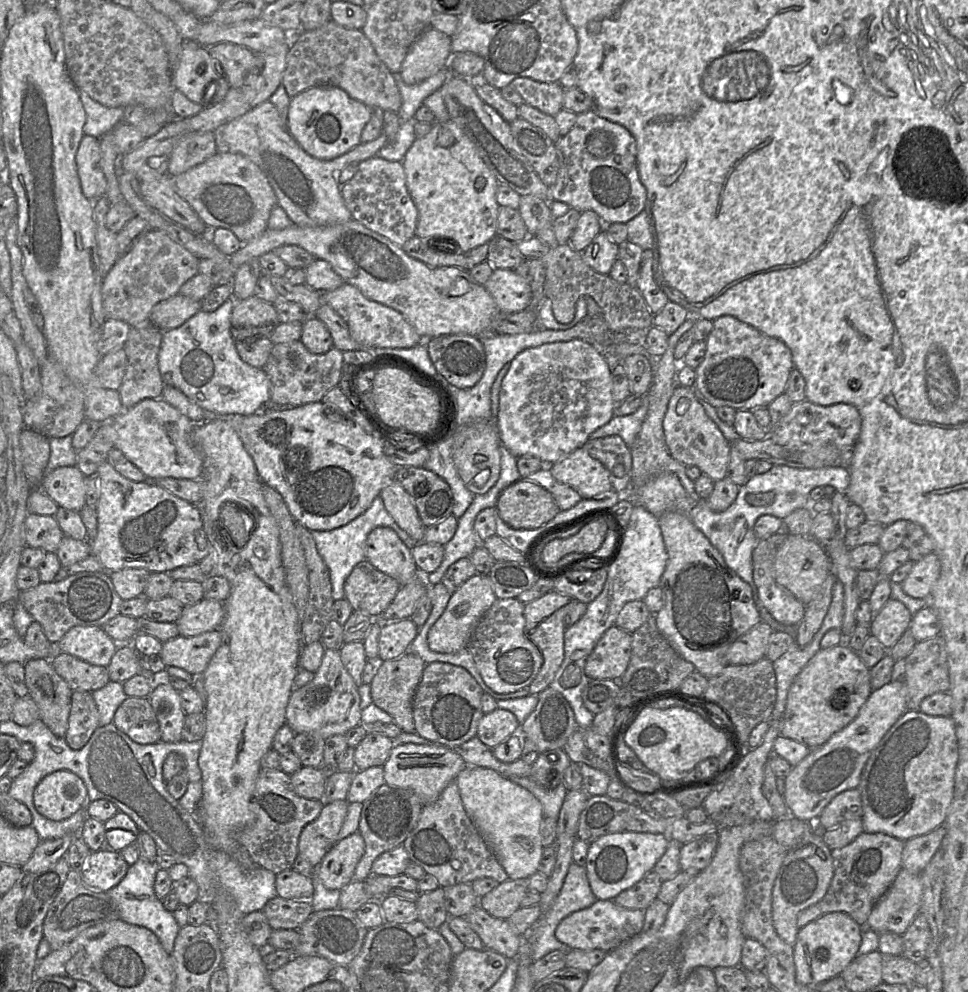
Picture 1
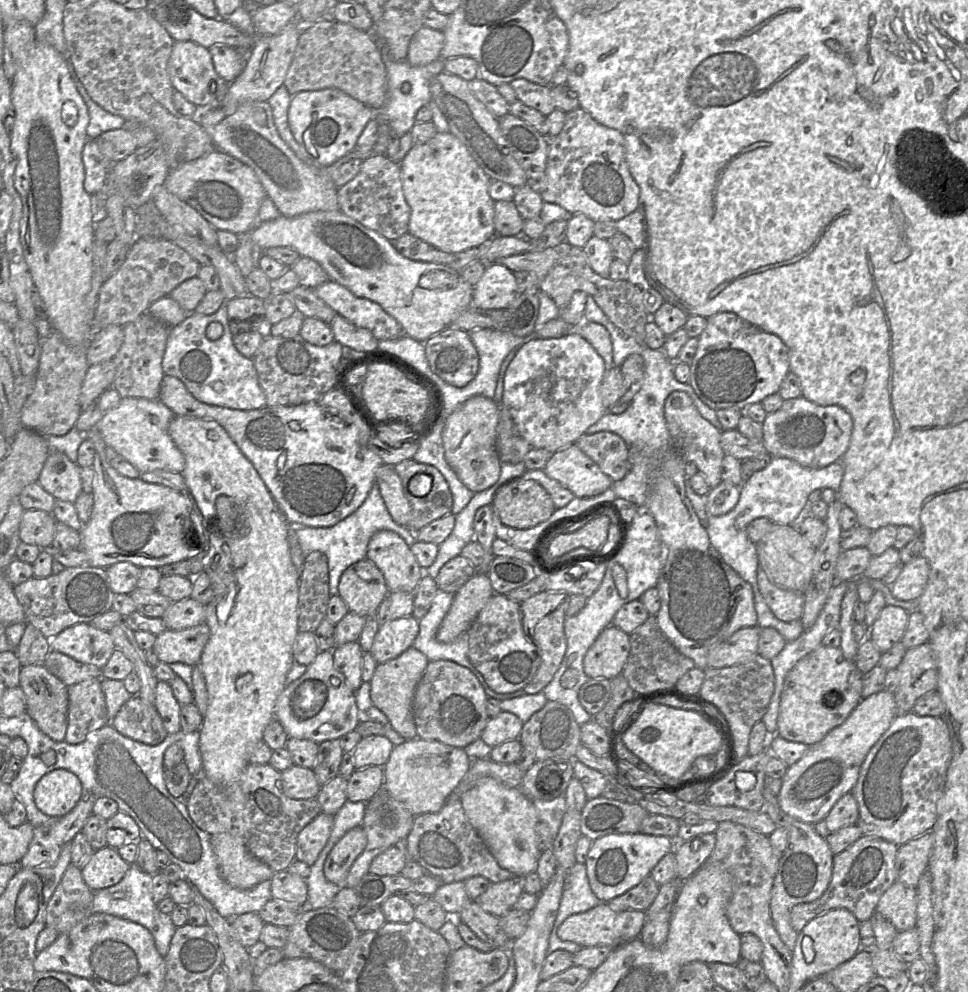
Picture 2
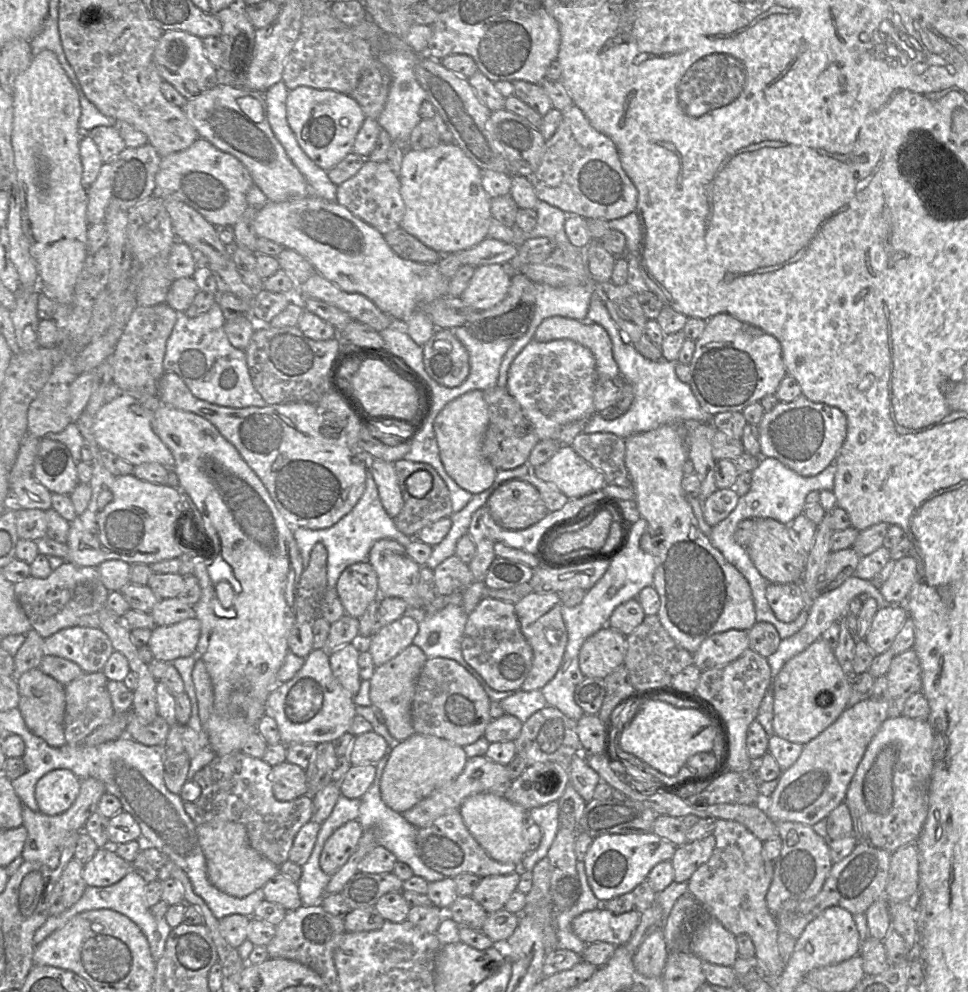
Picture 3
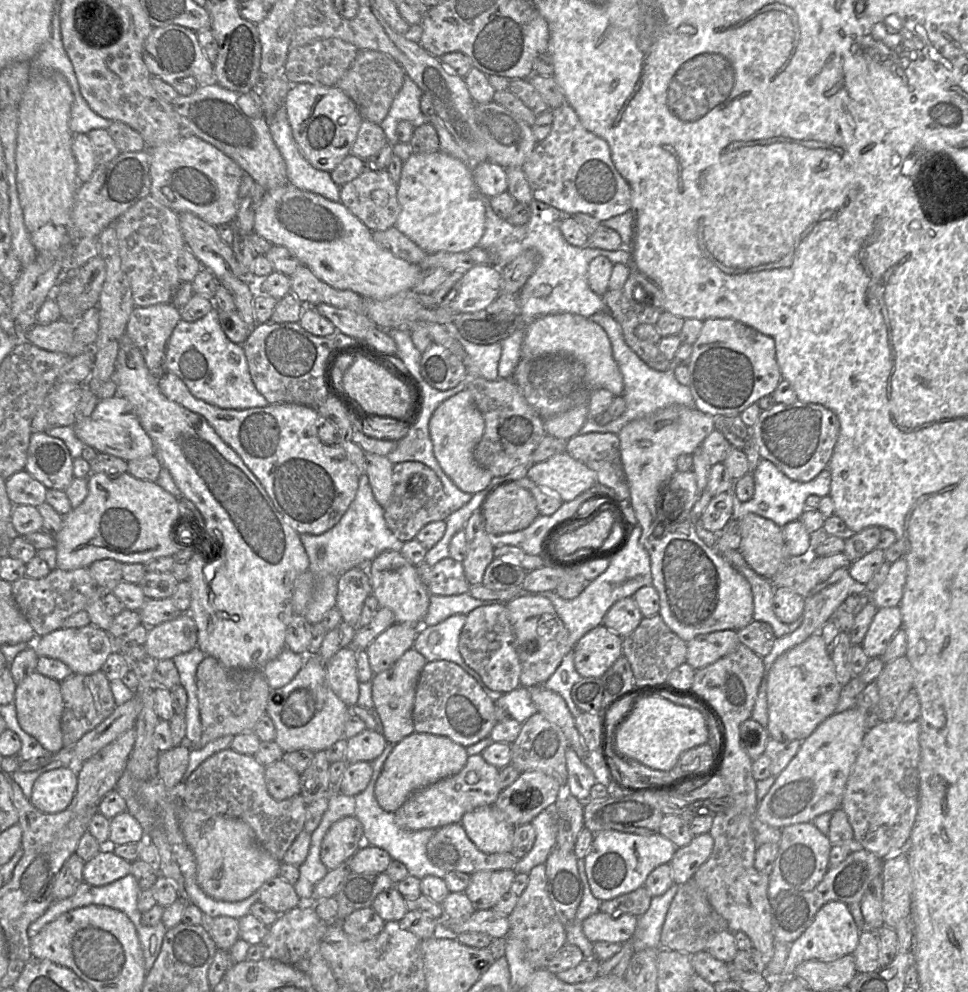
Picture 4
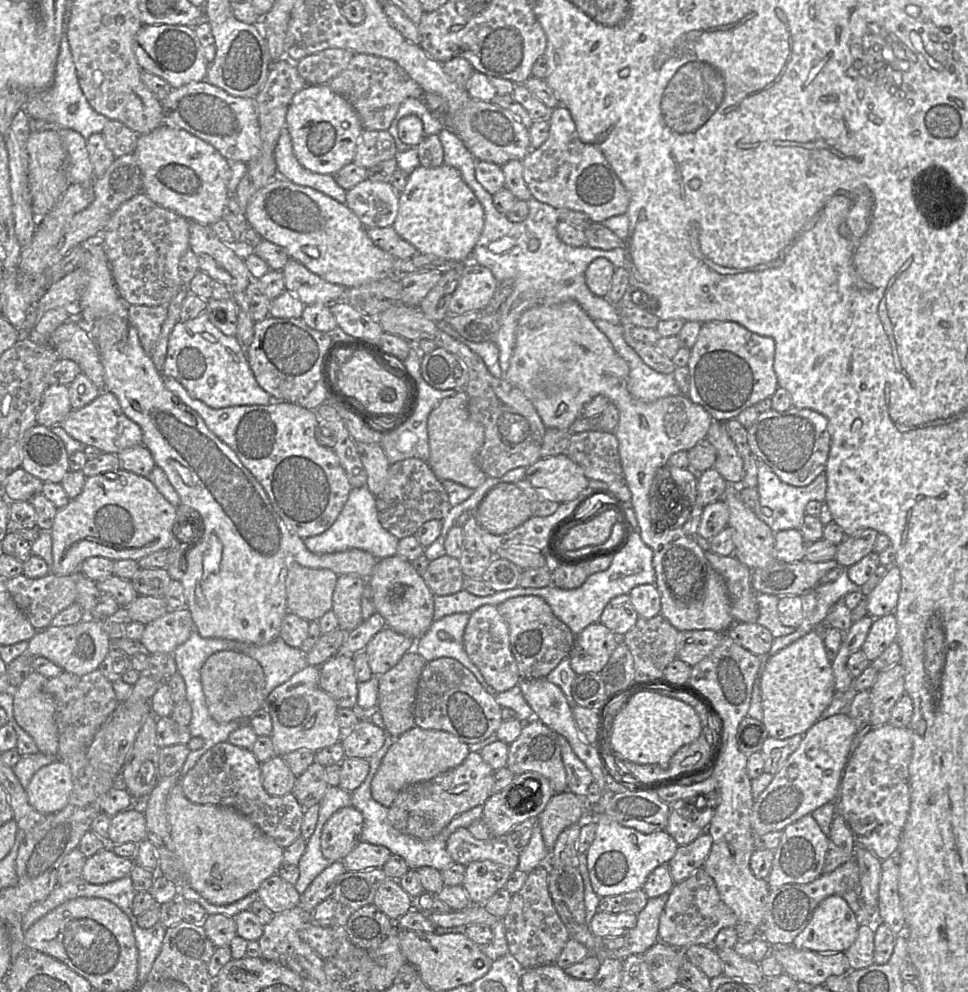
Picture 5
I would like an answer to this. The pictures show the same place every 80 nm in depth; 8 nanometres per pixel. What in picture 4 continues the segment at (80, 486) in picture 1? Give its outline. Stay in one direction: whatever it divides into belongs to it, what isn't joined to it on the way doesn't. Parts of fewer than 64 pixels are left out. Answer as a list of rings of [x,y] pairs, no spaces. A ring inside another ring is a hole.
[[[46,432],[31,434],[25,471],[48,489],[69,487],[74,479],[73,460],[62,440]]]

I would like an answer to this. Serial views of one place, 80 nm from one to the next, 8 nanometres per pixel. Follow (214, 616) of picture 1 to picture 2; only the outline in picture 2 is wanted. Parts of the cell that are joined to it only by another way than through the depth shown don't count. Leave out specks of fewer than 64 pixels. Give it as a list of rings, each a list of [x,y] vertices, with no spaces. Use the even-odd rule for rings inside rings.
[[[187,598],[172,603],[161,619],[167,627],[166,630],[183,630],[204,623],[205,617],[206,605]]]

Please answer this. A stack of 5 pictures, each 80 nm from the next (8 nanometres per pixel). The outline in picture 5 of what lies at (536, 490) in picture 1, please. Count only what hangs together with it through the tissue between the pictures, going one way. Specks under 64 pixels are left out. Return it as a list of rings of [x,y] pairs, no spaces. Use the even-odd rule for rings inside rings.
[[[499,483],[481,504],[476,516],[481,528],[493,535],[505,534],[532,517],[525,493],[513,483]]]

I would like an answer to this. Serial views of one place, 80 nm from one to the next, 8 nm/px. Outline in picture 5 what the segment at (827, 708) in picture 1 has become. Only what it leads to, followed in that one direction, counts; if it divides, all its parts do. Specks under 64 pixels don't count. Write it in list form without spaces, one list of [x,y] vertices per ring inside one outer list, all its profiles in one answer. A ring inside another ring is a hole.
[[[819,630],[809,632],[770,657],[762,673],[760,683],[763,711],[761,722],[765,726],[768,736],[776,740],[784,740],[804,734],[819,720],[822,712],[831,703],[836,692],[834,683],[832,662],[827,657],[823,635]]]

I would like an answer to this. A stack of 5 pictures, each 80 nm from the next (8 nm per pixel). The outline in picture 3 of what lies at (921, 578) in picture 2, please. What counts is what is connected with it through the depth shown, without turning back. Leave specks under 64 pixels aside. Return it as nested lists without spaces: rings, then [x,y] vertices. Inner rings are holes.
[[[907,556],[897,560],[880,592],[891,603],[904,604],[917,579],[917,575],[918,562],[914,556]]]

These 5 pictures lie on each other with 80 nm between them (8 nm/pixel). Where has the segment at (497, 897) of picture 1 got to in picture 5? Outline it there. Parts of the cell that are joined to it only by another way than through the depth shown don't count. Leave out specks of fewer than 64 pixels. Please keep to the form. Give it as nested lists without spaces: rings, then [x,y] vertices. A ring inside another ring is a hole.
[[[489,860],[474,861],[465,866],[461,886],[471,904],[483,905],[495,892],[505,887],[514,870]]]

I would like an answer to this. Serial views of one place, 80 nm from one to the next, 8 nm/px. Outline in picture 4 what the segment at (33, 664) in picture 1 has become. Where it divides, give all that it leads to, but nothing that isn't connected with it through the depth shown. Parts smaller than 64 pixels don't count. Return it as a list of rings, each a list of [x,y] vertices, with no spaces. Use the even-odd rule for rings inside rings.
[[[35,671],[17,685],[14,704],[18,723],[23,731],[35,738],[50,753],[56,753],[63,748],[61,729],[63,698],[60,682]]]

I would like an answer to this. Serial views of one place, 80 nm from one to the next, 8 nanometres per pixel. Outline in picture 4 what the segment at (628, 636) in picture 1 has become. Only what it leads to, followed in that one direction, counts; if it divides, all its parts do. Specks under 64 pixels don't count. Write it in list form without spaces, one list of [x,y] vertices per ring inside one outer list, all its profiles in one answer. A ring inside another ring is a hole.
[[[606,626],[587,632],[574,646],[574,666],[582,678],[601,678],[622,655],[622,639]]]

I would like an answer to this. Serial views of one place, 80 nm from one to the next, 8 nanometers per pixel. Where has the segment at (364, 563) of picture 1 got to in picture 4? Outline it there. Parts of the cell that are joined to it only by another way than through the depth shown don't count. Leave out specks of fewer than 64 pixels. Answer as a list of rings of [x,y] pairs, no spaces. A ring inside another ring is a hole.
[[[354,567],[339,576],[336,608],[342,621],[353,627],[359,626],[366,598],[372,593],[370,577],[366,567]]]

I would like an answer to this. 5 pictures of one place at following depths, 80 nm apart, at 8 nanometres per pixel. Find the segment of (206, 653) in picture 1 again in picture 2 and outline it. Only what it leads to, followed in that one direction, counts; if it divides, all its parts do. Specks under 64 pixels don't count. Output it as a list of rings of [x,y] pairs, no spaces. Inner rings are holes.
[[[205,623],[183,630],[165,630],[156,636],[151,650],[167,665],[184,663],[196,666],[210,637]]]

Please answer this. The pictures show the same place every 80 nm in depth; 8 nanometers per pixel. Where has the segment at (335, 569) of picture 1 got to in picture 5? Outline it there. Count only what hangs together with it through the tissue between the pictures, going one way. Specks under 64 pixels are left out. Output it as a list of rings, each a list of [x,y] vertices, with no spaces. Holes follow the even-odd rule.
[[[362,486],[352,488],[335,522],[325,532],[303,539],[306,548],[314,554],[326,554],[345,551],[351,548],[365,550],[377,559],[397,554],[399,539],[386,530],[379,521],[376,496]]]

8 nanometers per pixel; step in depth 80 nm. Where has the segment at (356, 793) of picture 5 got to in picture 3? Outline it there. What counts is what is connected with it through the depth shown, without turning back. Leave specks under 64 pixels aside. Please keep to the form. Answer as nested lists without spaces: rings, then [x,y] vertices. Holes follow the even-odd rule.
[[[389,747],[387,753],[376,764],[376,776],[366,791],[361,797],[359,815],[357,821],[360,823],[363,831],[372,831],[378,846],[382,846],[395,855],[398,862],[406,863],[413,871],[414,876],[420,876],[427,882],[441,881],[447,878],[445,875],[434,871],[427,867],[417,854],[416,836],[419,828],[414,827],[405,820],[403,815],[390,809],[382,800],[380,793],[380,783],[382,774],[389,760],[392,748]]]

